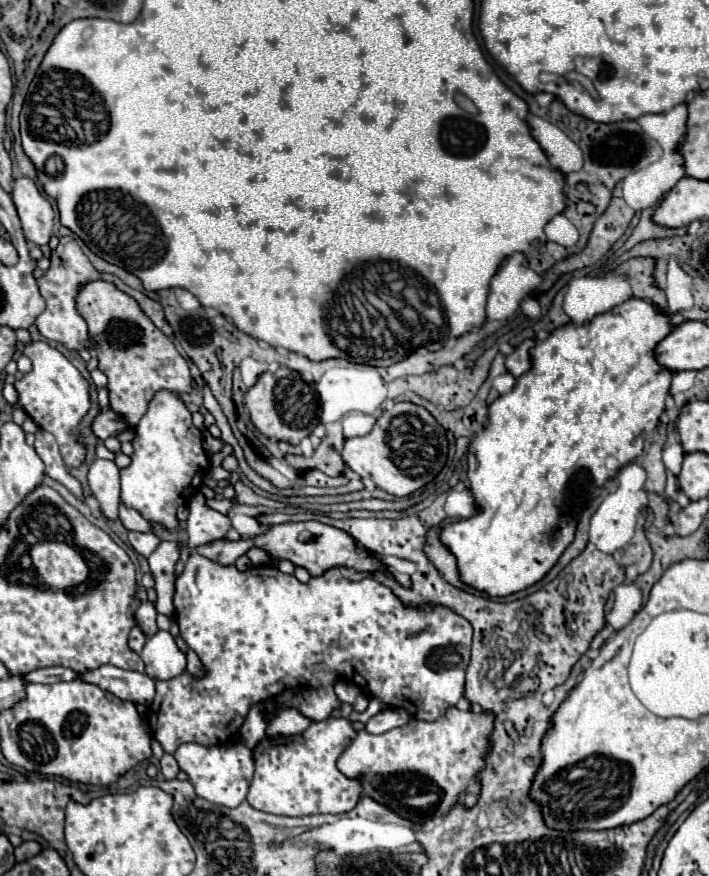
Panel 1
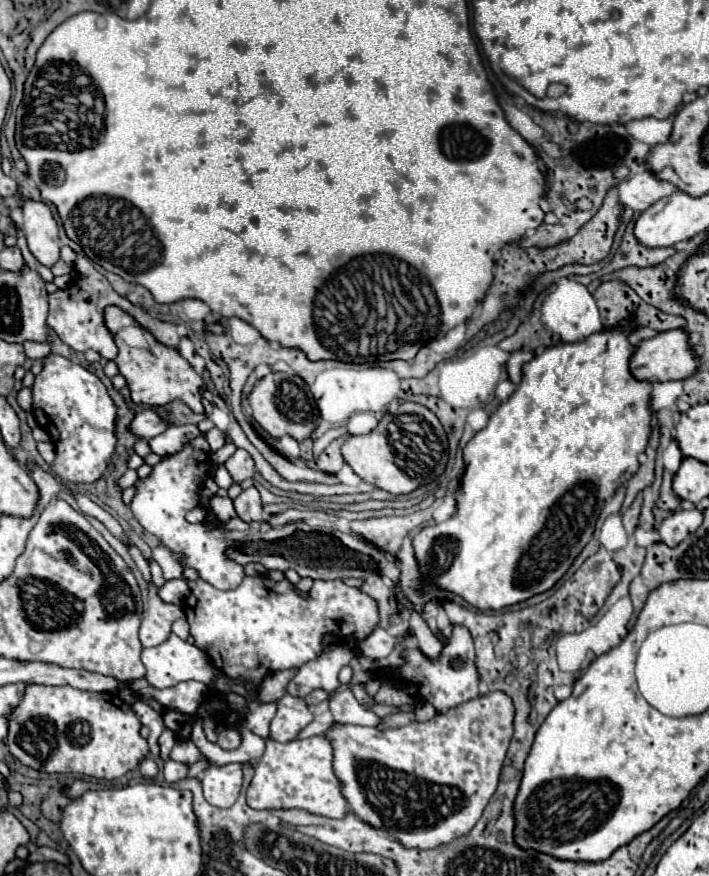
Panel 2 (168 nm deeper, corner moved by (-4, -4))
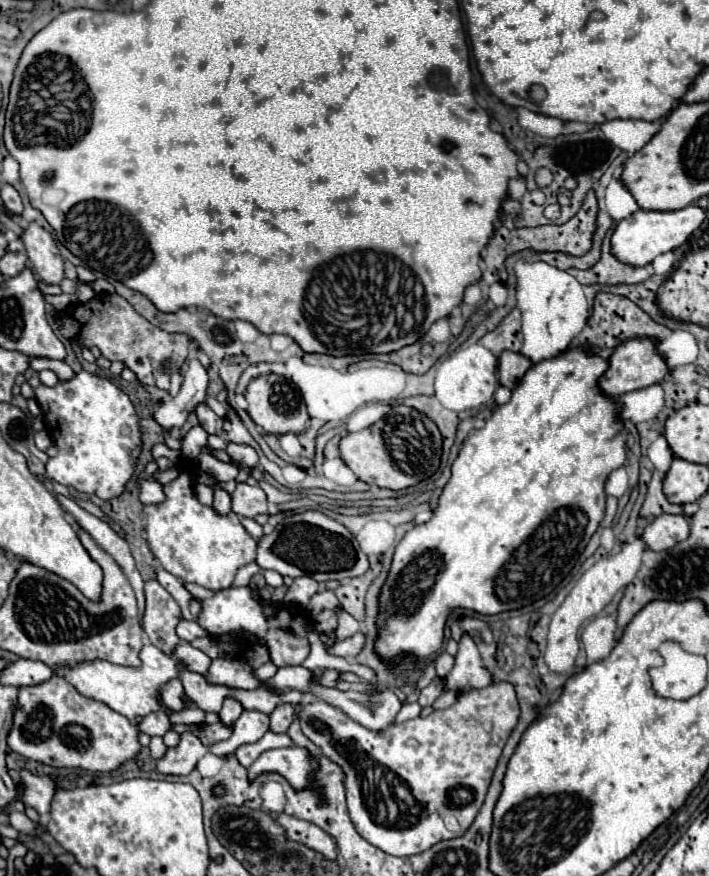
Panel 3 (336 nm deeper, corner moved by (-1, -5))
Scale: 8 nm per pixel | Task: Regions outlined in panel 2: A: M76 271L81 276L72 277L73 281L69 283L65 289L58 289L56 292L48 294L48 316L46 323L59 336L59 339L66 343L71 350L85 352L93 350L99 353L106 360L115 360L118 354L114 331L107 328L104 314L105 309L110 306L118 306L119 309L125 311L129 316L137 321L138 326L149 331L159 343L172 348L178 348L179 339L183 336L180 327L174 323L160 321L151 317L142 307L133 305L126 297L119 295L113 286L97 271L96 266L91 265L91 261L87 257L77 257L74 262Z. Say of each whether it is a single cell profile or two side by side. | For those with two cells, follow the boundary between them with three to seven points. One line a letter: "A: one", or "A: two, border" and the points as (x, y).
A: one

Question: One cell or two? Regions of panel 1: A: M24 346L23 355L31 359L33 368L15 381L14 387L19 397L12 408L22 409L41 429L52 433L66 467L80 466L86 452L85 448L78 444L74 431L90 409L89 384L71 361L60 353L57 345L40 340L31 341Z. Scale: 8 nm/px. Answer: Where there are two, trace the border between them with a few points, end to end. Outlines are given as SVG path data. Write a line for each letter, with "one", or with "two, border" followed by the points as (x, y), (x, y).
A: one

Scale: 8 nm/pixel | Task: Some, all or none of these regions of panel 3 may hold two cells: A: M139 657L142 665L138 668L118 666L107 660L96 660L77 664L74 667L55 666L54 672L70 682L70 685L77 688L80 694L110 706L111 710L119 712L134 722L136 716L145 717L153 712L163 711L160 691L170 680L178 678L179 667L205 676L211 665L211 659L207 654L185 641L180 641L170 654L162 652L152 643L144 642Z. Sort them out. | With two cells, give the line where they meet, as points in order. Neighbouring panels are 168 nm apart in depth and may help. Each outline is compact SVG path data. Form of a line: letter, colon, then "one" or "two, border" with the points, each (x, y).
A: one

